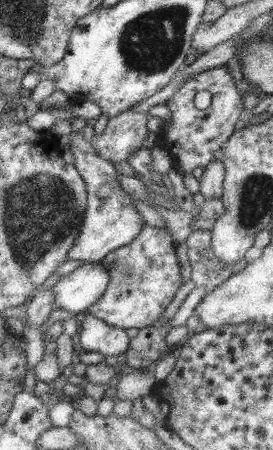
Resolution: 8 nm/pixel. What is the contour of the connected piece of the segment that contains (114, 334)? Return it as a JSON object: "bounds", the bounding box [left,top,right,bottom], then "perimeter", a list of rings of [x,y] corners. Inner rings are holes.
{"bounds":[79,314,128,355],"perimeter":[[[91,314],[79,321],[79,347],[83,351],[95,351],[101,355],[119,355],[128,348],[127,334],[124,329],[103,323]]]}

